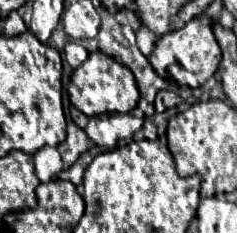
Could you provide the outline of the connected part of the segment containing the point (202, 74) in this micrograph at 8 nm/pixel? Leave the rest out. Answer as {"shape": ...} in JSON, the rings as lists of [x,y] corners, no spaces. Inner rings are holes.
{"shape":[[[199,17],[191,19],[183,29],[161,35],[155,43],[153,53],[149,55],[149,63],[153,65],[157,75],[161,75],[163,79],[169,77],[177,85],[191,89],[201,87],[209,77],[213,77],[213,73],[219,67],[219,61],[221,61],[221,49],[217,45],[213,29],[209,25],[203,25]]]}

